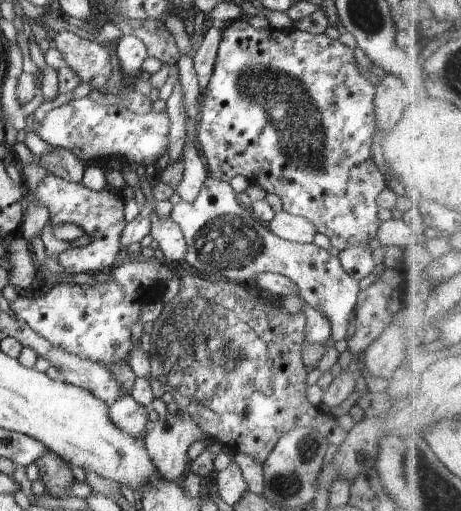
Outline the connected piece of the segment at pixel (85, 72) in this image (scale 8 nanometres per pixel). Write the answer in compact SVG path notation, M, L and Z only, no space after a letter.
M67 30L58 33L51 32L51 39L55 42L55 49L59 50L65 58L65 64L69 66L69 70L73 70L77 74L77 78L81 80L81 84L90 84L91 90L97 90L98 92L105 92L105 85L111 77L111 54L107 50L107 45L104 43L97 43L94 39L80 38L74 33Z

